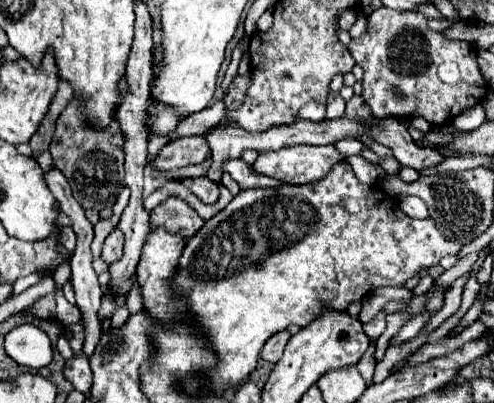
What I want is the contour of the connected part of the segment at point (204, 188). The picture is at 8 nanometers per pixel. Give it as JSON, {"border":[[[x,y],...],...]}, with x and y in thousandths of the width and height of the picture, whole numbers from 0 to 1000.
{"border":[[[399,439],[399,444],[374,444],[374,459],[411,499],[411,504],[435,504],[443,494],[443,464],[419,439]]]}

